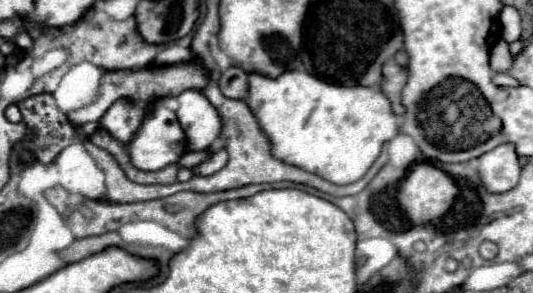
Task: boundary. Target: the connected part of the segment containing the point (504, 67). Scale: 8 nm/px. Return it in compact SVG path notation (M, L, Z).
M500 39L494 49L490 51L490 67L496 71L496 73L506 73L512 65L512 57L508 53L508 43L504 39Z

